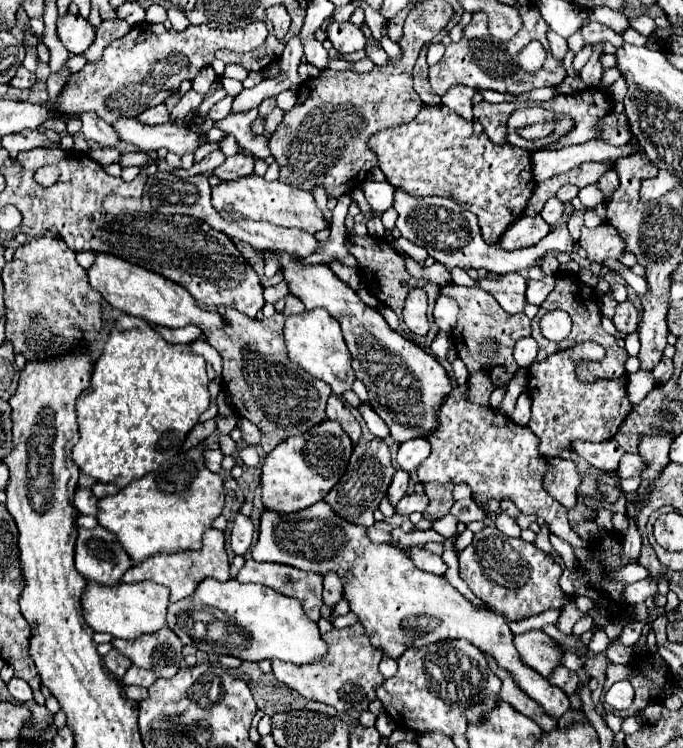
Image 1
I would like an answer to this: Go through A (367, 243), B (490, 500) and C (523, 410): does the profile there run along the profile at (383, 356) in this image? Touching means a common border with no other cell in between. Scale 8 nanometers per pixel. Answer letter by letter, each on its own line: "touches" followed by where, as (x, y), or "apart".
A: touches (411, 341)
B: touches (438, 410)
C: apart

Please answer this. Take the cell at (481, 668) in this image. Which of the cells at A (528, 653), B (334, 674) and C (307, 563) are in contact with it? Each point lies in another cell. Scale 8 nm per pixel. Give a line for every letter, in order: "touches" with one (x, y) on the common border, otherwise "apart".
A: apart
B: touches (376, 688)
C: touches (443, 640)

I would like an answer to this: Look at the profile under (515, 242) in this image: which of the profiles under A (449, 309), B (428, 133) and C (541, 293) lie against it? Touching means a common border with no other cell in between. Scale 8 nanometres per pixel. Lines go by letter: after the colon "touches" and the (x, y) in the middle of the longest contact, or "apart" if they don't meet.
A: apart
B: touches (508, 226)
C: apart

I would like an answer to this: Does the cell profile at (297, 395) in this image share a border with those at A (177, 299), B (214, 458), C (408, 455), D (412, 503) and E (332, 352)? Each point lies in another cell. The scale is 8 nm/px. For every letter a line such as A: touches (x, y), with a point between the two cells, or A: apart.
A: touches (221, 325)
B: apart
C: apart
D: apart
E: touches (301, 365)

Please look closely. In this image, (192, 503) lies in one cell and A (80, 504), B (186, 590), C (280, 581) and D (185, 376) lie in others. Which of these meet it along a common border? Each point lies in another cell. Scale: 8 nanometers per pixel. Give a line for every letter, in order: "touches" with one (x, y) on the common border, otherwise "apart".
A: touches (96, 507)
B: touches (177, 551)
C: apart
D: touches (151, 471)

